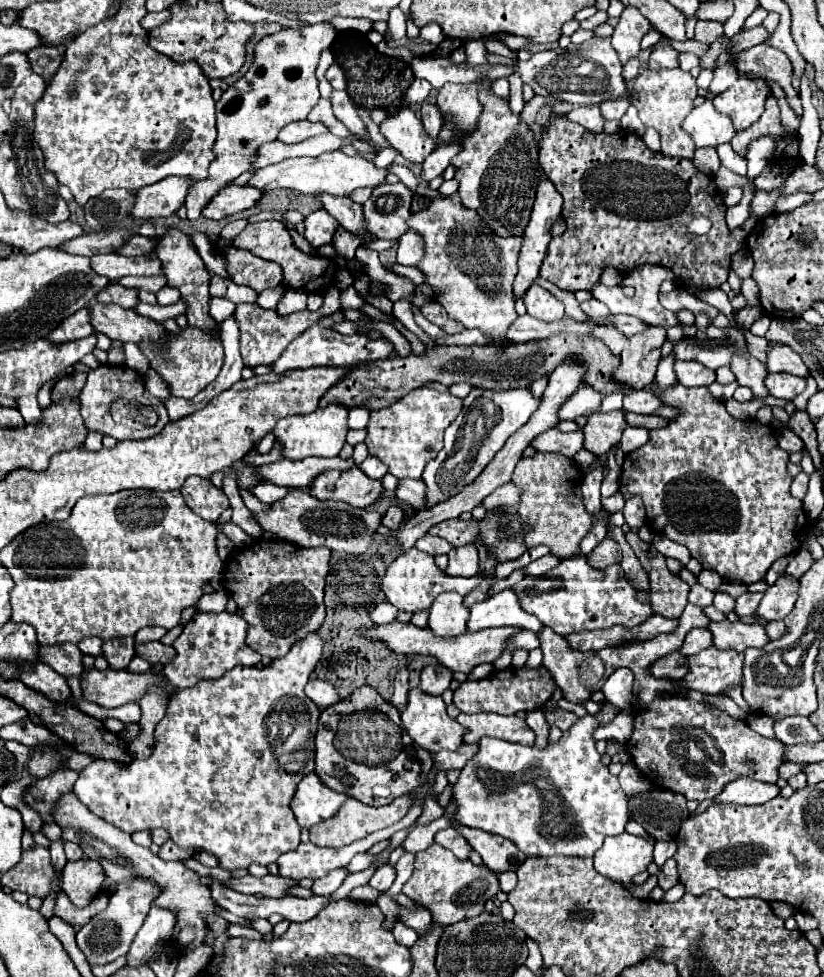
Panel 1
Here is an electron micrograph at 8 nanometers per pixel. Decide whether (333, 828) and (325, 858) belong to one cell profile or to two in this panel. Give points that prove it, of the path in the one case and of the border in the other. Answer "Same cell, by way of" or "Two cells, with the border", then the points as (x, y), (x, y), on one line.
Two cells, with the border (309, 842), (314, 843), (318, 847), (341, 849), (373, 833)

